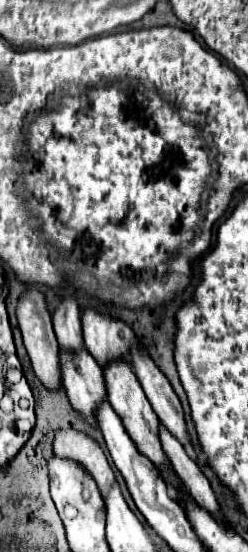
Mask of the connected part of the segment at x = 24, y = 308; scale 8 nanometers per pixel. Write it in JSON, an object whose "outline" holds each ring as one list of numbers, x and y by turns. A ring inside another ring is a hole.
{"outline":[[31,288,29,292,23,294,23,298,19,302,19,308,17,308,17,320,19,320,19,328,23,332,23,342,25,342,29,358,31,358,31,366,33,366,35,376,51,392,63,390,61,362,59,362,59,344,57,344,57,338,55,338,55,332,53,332,53,324,51,324,51,316,47,312,45,298,43,298,41,292]]}

